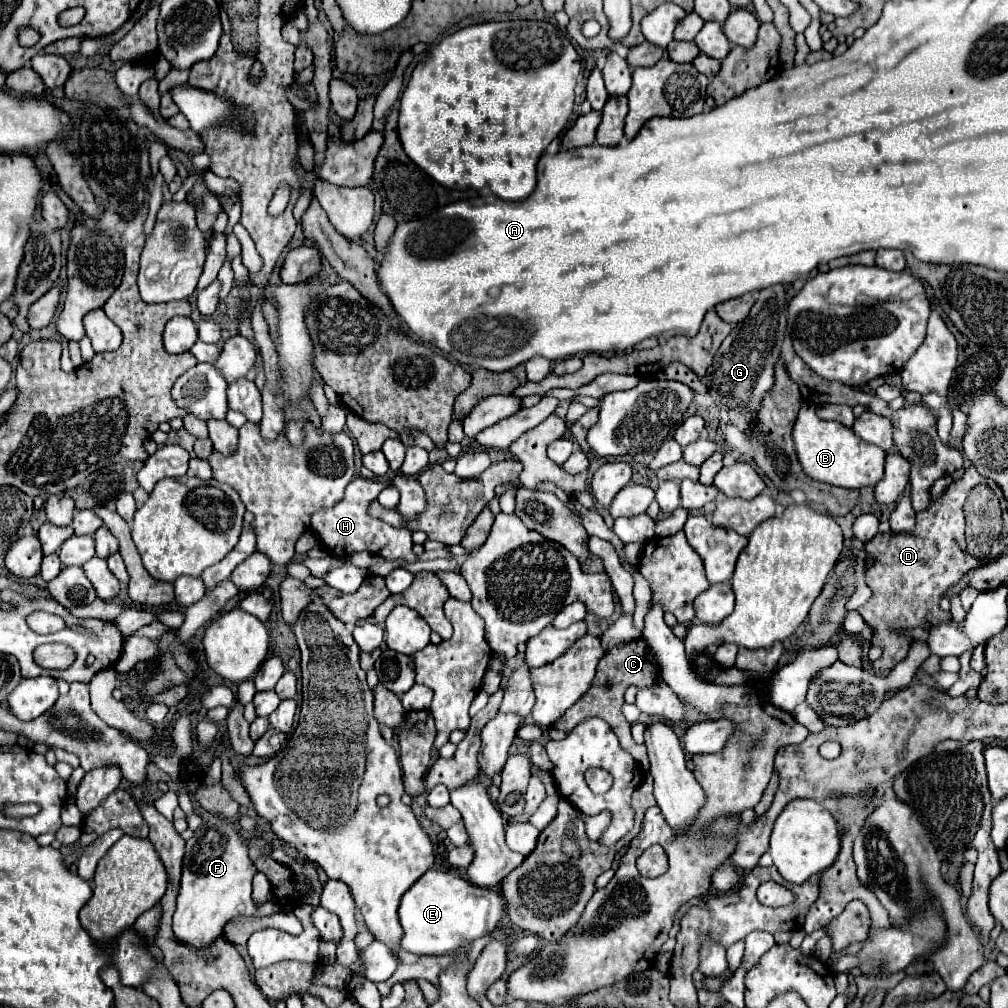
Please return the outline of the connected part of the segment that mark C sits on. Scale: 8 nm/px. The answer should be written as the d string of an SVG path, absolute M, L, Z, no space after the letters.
M640 637L640 639L634 639L634 641L630 641L630 643L614 645L614 647L600 659L590 689L578 700L582 705L582 719L590 719L590 717L600 717L600 719L604 719L604 721L612 727L612 731L618 735L620 746L630 753L635 761L640 763L640 766L645 772L649 770L650 766L647 749L645 745L637 744L634 739L632 739L630 723L628 723L626 717L622 715L622 705L624 705L624 693L626 693L626 689L628 689L630 685L636 685L638 689L646 689L646 687L650 687L650 685L654 685L654 683L658 681L658 673L660 673L658 661L656 661L652 649L646 645L646 641L644 641L642 637Z

